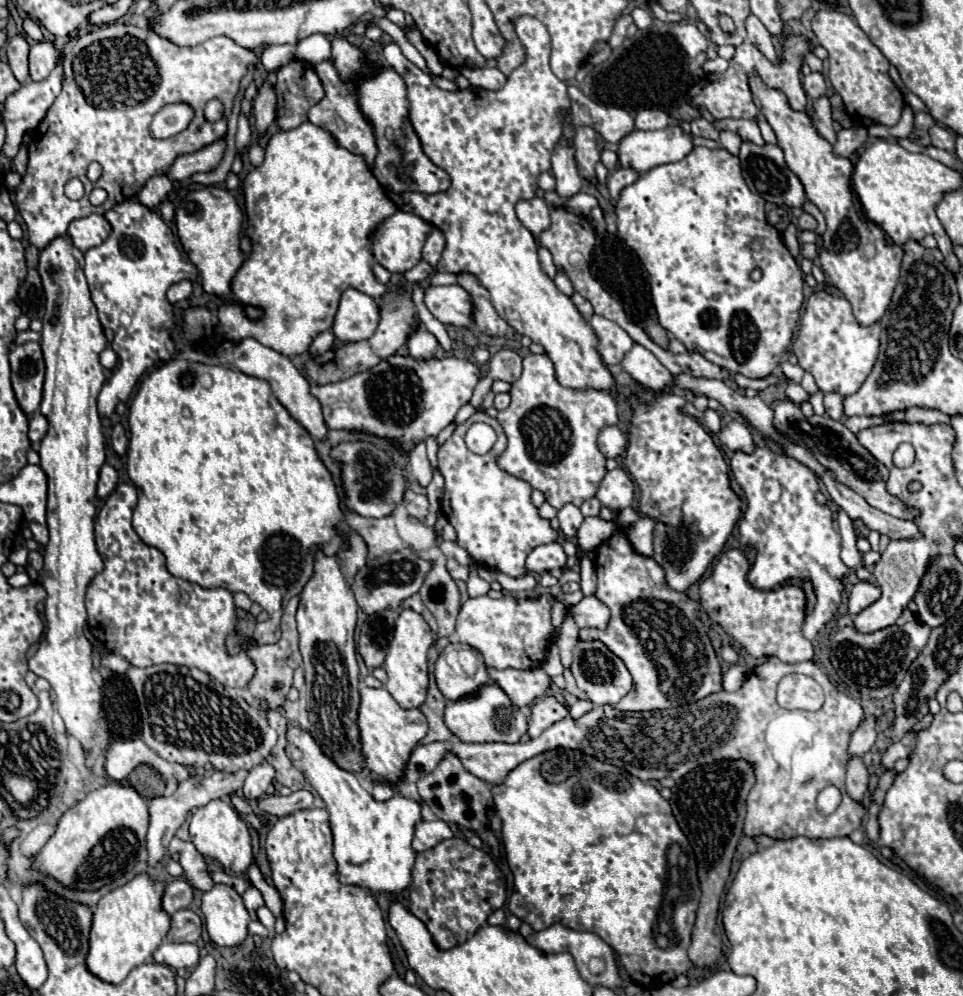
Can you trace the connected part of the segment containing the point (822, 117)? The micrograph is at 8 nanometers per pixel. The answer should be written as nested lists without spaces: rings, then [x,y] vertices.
[[[820,96],[814,100],[814,110],[810,112],[812,124],[814,128],[820,132],[820,136],[824,136],[824,140],[828,140],[830,144],[836,142],[836,132],[832,128],[832,108],[830,108],[830,100],[828,96]]]

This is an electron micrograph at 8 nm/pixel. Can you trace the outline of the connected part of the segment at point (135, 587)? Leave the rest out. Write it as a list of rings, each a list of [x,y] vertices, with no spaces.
[[[118,484],[96,518],[96,546],[104,560],[104,570],[92,580],[86,592],[92,634],[110,652],[128,658],[132,666],[194,666],[228,688],[244,688],[254,674],[254,664],[246,652],[228,656],[224,648],[224,638],[236,628],[232,594],[224,588],[204,590],[198,584],[174,578],[166,570],[164,554],[144,544],[132,528],[136,498],[134,484]]]

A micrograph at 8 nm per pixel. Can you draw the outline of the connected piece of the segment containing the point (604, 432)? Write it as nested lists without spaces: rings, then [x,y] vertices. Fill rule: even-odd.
[[[604,426],[598,434],[598,448],[606,458],[618,458],[626,450],[626,436],[618,426]]]

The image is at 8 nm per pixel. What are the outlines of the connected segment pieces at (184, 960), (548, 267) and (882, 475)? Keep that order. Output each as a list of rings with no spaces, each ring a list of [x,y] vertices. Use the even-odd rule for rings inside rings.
[[[164,942],[156,952],[154,952],[154,960],[158,964],[166,964],[172,968],[194,968],[200,960],[200,950],[198,944],[176,944],[176,942]]]
[[[540,248],[540,250],[538,250],[538,256],[540,256],[540,266],[542,266],[542,270],[544,270],[550,278],[554,278],[554,276],[556,276],[556,266],[554,266],[554,262],[552,262],[552,254],[550,254],[546,248]]]
[[[774,400],[772,410],[774,410],[772,424],[774,424],[776,432],[780,432],[790,442],[796,442],[796,444],[808,448],[808,452],[812,452],[812,456],[816,456],[816,460],[820,460],[820,464],[836,476],[836,480],[840,480],[844,486],[848,486],[854,492],[858,492],[860,496],[864,496],[864,500],[870,506],[874,506],[874,508],[878,508],[890,516],[904,518],[904,520],[912,520],[918,514],[916,510],[906,508],[898,498],[888,494],[888,490],[886,490],[886,482],[888,482],[886,466],[882,462],[878,462],[842,422],[836,422],[828,416],[816,416],[816,414],[804,420],[800,406],[790,402],[790,400]]]

